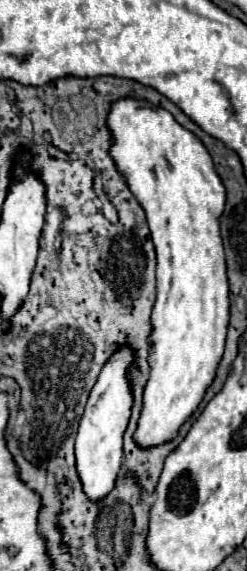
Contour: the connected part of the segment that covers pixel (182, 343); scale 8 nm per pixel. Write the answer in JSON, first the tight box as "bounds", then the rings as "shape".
{"bounds":[107,99,231,447],"shape":[[[121,99],[113,103],[107,125],[115,141],[111,155],[147,215],[147,225],[157,253],[157,303],[151,315],[153,333],[149,337],[153,345],[149,353],[151,377],[143,393],[143,411],[135,431],[137,445],[153,447],[171,441],[185,419],[191,417],[201,403],[205,389],[213,381],[223,355],[231,299],[219,217],[223,215],[227,191],[213,167],[209,151],[189,129],[181,127],[169,111],[137,99]]]}

